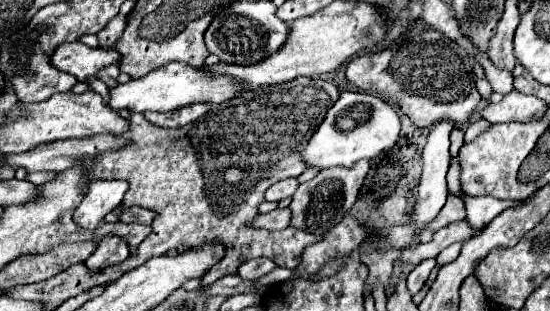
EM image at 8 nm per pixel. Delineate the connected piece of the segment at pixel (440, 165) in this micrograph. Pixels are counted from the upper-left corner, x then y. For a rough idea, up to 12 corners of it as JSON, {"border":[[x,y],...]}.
{"border":[[451,121],[433,125],[413,211],[421,227],[437,217],[447,191]]}

